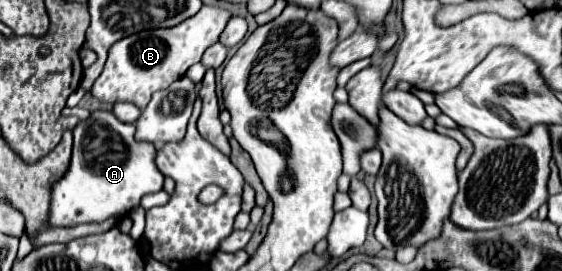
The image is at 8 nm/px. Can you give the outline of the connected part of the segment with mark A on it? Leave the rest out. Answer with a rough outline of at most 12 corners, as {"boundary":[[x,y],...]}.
{"boundary":[[111,112],[73,130],[51,226],[103,222],[163,188],[155,146]]}

